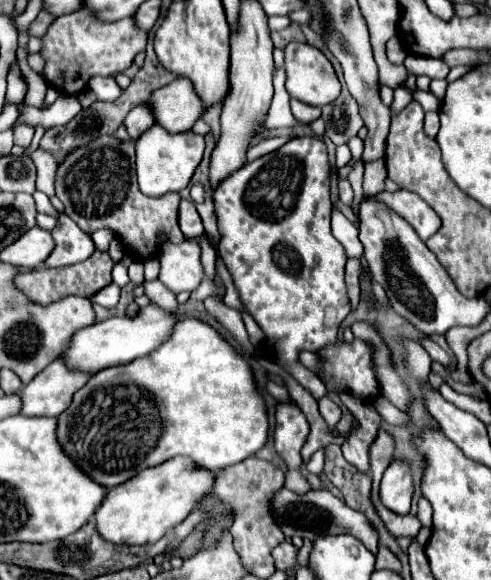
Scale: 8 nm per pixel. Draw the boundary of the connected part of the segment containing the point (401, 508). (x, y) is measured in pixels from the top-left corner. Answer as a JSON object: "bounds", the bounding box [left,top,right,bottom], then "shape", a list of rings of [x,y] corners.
{"bounds":[380,459,414,515],"shape":[[[394,459],[382,477],[380,485],[382,503],[398,515],[408,515],[412,495],[414,495],[414,475],[410,463],[406,459]]]}

